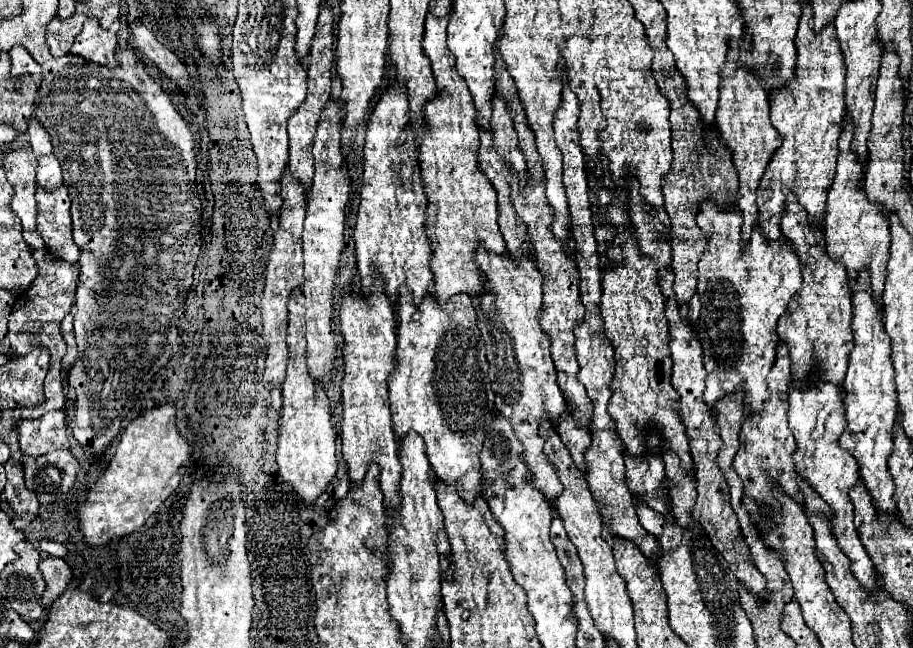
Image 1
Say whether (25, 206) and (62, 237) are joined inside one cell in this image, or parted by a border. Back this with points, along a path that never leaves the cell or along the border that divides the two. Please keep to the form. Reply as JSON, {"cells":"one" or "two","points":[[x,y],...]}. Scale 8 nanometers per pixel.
{"cells":"two","points":[[37,187],[35,193],[35,201],[37,204],[36,222],[39,235],[42,235],[45,247]]}

